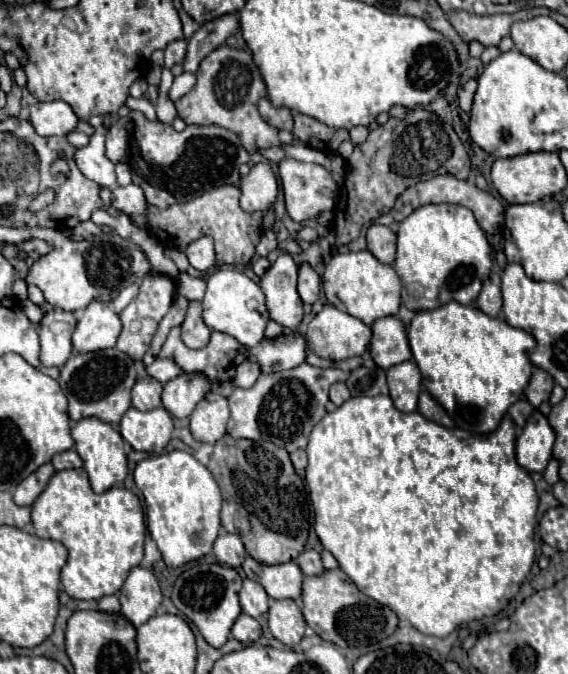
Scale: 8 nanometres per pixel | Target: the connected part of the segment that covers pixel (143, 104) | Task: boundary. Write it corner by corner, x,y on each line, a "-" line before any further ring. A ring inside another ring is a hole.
127,97
127,107
131,109
137,109
141,111
149,121
157,121
157,115
155,115
155,107
147,101
147,99
135,99
135,97

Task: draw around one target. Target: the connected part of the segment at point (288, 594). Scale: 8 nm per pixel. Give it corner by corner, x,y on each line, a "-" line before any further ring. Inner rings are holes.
245,557
243,571
249,579
261,583
271,599
299,599
303,573
295,561
281,565
263,565
253,557

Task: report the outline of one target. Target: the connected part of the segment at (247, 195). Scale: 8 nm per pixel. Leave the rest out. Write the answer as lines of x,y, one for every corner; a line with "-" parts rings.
257,163
251,167
249,175
241,179
241,207
249,213
265,211
273,205
277,197
277,179
267,163

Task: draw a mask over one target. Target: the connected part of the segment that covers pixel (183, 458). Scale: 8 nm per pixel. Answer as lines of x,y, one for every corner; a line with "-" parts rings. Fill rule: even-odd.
171,451
137,463
133,477
145,497
149,533
167,567
179,567
207,555
221,529
221,491
207,467
185,451

